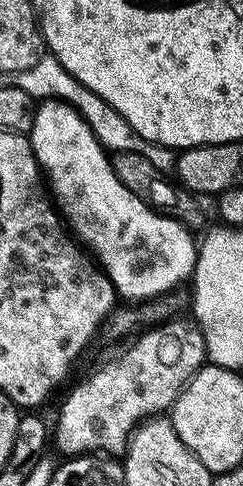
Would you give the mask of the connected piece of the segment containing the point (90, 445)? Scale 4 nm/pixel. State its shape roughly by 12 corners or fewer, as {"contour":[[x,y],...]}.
{"contour":[[164,320],[59,409],[63,455],[123,455],[207,361],[194,320]]}

